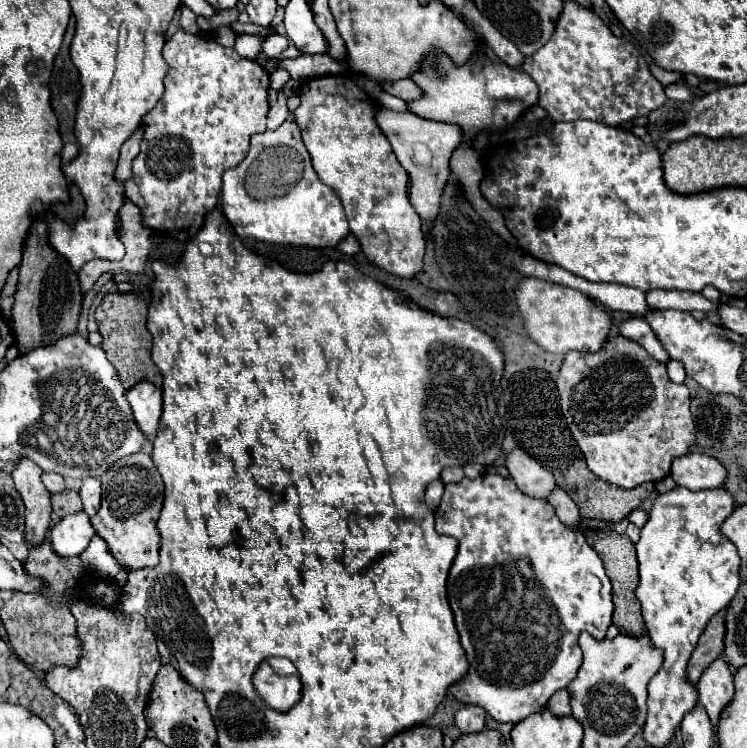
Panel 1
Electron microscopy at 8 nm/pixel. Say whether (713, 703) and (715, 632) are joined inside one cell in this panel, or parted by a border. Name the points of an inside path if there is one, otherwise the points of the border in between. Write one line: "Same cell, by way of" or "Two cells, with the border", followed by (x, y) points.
Two cells, with the border (696, 685), (705, 668), (714, 659), (717, 659), (718, 655), (722, 655)

